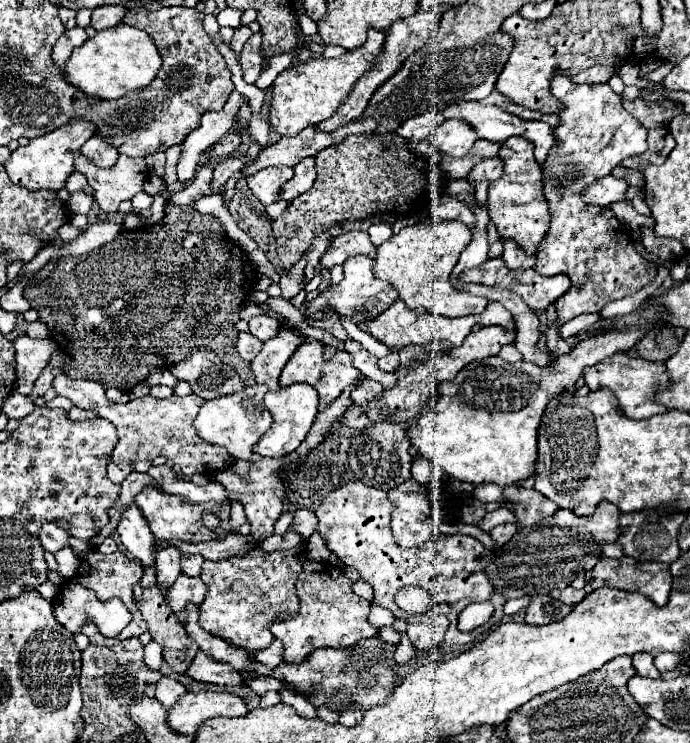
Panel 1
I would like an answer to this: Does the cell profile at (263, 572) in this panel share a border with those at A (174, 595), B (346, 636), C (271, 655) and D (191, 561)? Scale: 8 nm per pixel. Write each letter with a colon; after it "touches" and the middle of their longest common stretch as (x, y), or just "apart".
A: touches (206, 589)
B: touches (298, 601)
C: touches (263, 647)
D: touches (201, 567)

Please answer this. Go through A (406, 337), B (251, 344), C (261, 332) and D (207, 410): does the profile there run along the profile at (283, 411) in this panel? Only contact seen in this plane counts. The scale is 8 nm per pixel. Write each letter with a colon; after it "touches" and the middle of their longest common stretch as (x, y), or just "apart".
A: apart
B: apart
C: apart
D: touches (270, 424)

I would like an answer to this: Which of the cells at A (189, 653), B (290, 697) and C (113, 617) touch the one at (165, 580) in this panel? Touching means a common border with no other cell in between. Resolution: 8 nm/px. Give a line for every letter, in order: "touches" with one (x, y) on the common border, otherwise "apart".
A: touches (159, 588)
B: apart
C: apart

